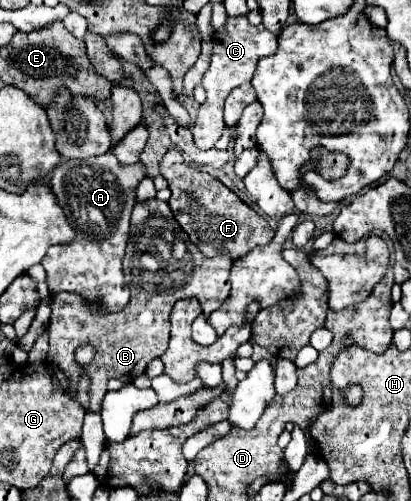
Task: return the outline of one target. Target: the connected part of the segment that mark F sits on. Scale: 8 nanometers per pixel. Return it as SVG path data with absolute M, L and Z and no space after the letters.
M169 149L159 167L159 173L167 179L171 189L169 207L175 219L205 257L225 255L231 261L237 261L255 247L267 245L273 239L275 231L269 227L265 217L245 205L229 187L219 183L209 173L189 167L177 149Z

